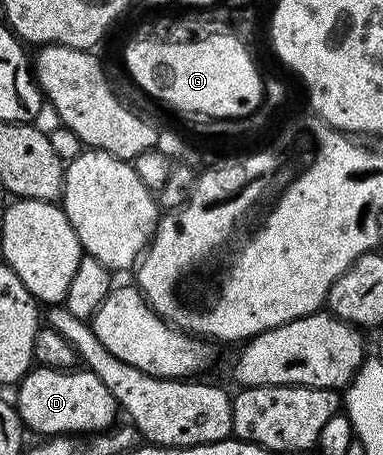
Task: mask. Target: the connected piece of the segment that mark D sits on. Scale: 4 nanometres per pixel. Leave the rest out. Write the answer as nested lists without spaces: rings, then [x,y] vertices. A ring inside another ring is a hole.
[[[35,365],[17,383],[16,409],[23,427],[34,436],[83,436],[106,430],[117,418],[120,407],[116,396],[92,371],[85,368],[54,369]]]

